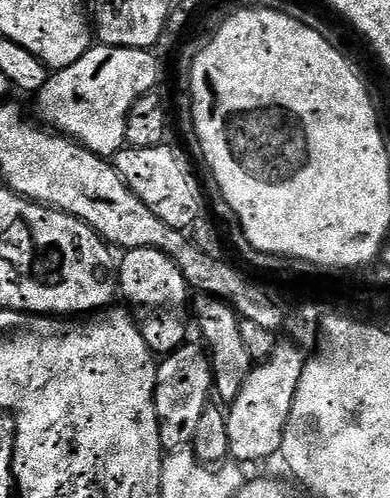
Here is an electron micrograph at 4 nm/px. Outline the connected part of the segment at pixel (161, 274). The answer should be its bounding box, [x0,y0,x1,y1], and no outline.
[117,248,189,356]

